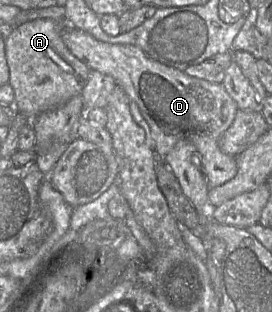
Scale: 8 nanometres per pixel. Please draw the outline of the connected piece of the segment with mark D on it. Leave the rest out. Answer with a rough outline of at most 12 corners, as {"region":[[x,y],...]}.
{"region":[[71,24],[61,36],[137,104],[161,159],[201,155],[208,191],[235,177],[218,142],[239,108],[222,83]]}

